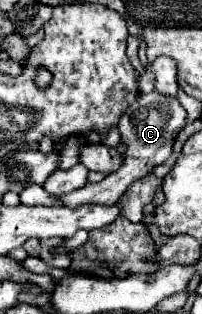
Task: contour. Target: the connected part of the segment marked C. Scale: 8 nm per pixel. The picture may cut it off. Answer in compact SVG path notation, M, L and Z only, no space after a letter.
M152 91L148 95L140 95L126 111L128 113L124 113L120 123L118 123L122 143L126 145L126 159L124 159L122 169L108 175L100 183L88 183L84 187L76 189L76 191L58 195L58 199L60 199L60 203L64 207L76 209L76 207L80 207L84 203L86 205L106 205L106 207L110 207L110 205L114 205L118 201L118 197L134 181L140 181L146 175L150 175L156 165L162 165L172 155L174 139L182 131L182 127L186 125L186 109L180 105L180 101L176 97L166 97L166 95L158 93L158 91Z

